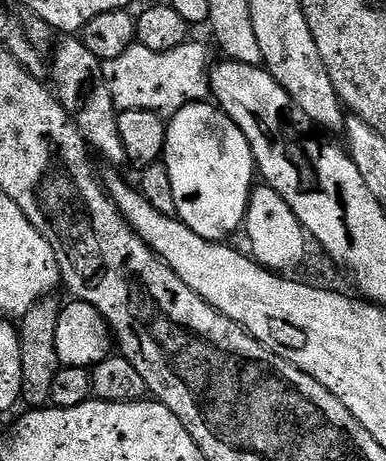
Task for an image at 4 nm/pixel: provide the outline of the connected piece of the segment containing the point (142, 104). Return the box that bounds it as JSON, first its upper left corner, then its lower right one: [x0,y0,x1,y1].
[103,41,211,117]

